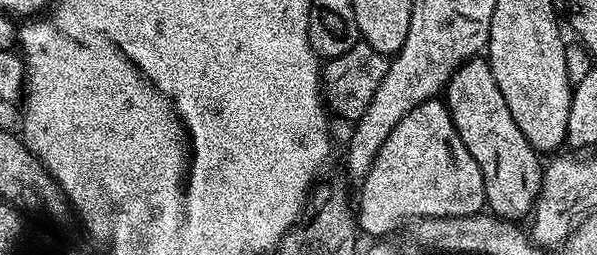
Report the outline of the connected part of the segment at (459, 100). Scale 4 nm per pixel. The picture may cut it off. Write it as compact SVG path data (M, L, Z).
M473 59L457 67L456 72L449 78L446 86L446 104L448 113L452 116L454 127L474 163L478 163L478 171L482 171L484 180L484 199L487 208L497 218L513 223L519 222L519 217L527 218L536 206L536 200L542 187L544 169L541 154L528 142L526 135L514 123L514 115L510 115L510 107L506 107L506 99L502 99L502 91L498 91L498 83L494 83L494 75L490 71L487 60Z

